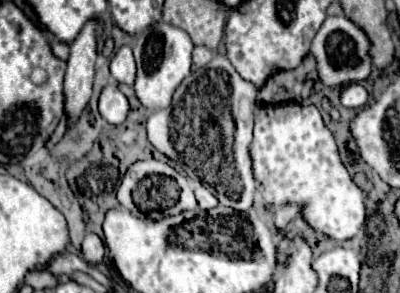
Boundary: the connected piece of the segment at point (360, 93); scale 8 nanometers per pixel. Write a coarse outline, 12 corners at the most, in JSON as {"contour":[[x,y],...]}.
{"contour":[[360,83],[342,89],[342,105],[360,109],[368,103],[368,91]]}

